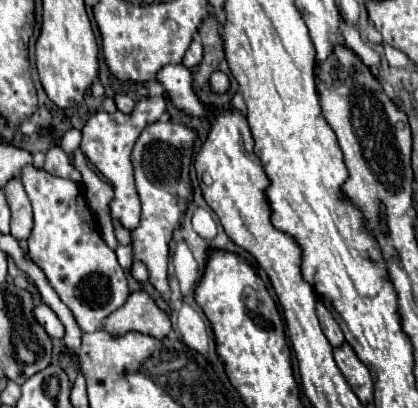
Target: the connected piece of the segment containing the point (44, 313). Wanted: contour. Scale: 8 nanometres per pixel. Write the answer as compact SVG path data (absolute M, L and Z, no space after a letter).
M46 304L35 306L33 314L37 322L52 338L62 339L65 333L64 327L55 312Z

